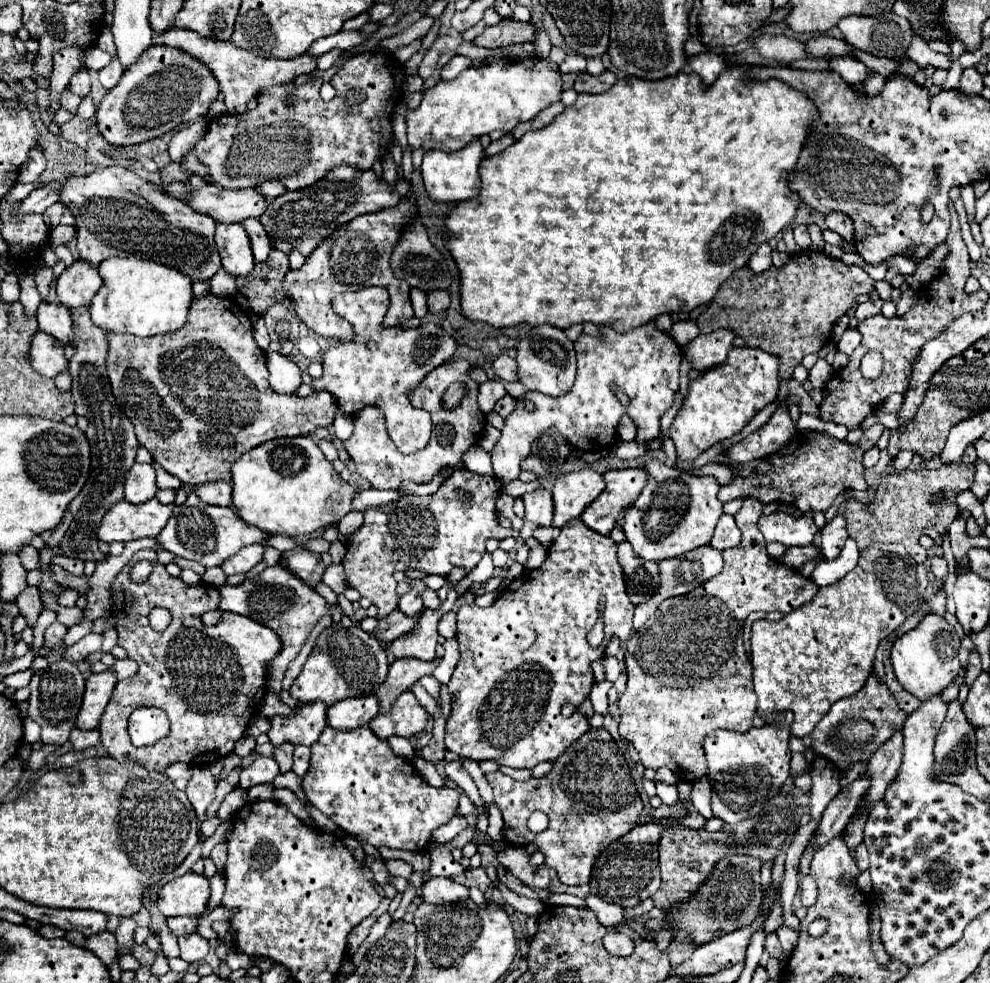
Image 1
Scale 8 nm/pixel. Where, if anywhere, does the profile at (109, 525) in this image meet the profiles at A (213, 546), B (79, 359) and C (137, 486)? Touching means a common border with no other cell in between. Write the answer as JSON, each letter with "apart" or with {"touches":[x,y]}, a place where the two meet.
{"A":{"touches":[167,522]},"B":{"touches":[102,518]},"C":{"touches":[138,504]}}

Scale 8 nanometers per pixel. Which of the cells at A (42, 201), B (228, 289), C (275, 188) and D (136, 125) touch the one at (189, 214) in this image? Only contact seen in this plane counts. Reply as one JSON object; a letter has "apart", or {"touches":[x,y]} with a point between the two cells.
{"A":{"touches":[60,189]},"B":{"touches":[215,272]},"C":"apart","D":"apart"}

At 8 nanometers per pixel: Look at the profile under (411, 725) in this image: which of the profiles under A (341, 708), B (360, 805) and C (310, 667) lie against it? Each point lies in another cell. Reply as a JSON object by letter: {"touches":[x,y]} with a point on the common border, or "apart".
{"A":{"touches":[372,718]},"B":{"touches":[375,734]},"C":"apart"}

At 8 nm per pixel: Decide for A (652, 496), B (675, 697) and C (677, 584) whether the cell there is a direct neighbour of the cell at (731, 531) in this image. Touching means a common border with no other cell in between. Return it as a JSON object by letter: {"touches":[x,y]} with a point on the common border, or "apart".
{"A":{"touches":[714,528]},"B":{"touches":[739,535]},"C":{"touches":[715,548]}}

